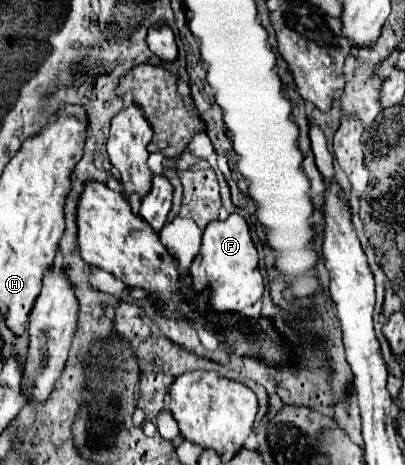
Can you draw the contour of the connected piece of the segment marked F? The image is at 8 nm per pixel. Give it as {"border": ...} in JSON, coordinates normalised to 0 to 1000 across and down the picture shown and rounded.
{"border":[[[570,458],[556,475],[521,475],[506,488],[501,527],[467,583],[481,630],[511,617],[521,626],[516,656],[541,669],[600,669],[605,660],[630,656],[654,626],[654,600],[640,583],[640,544],[620,514],[615,480],[590,458]]]}

